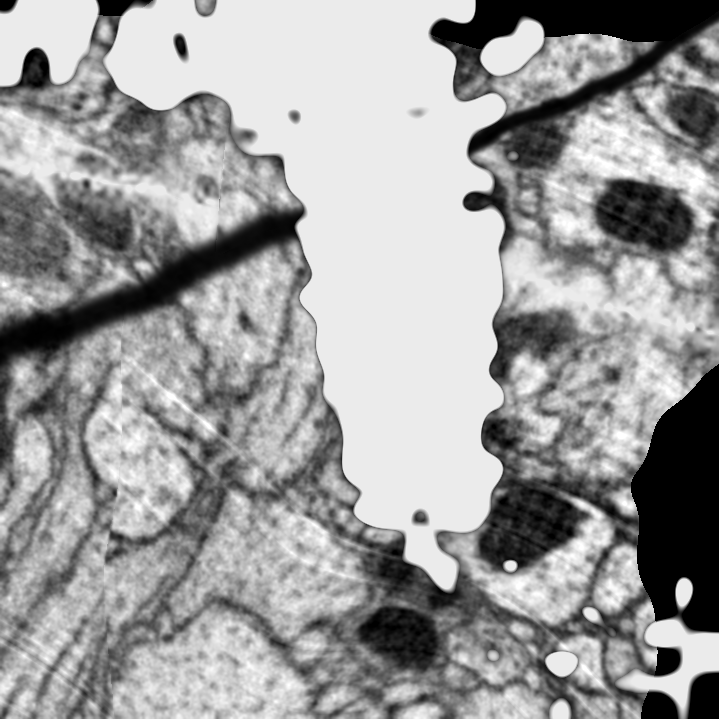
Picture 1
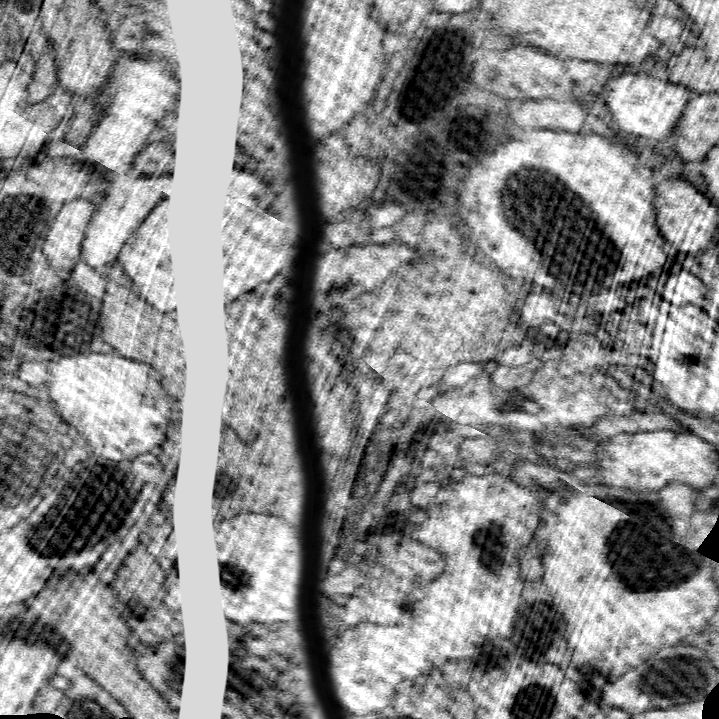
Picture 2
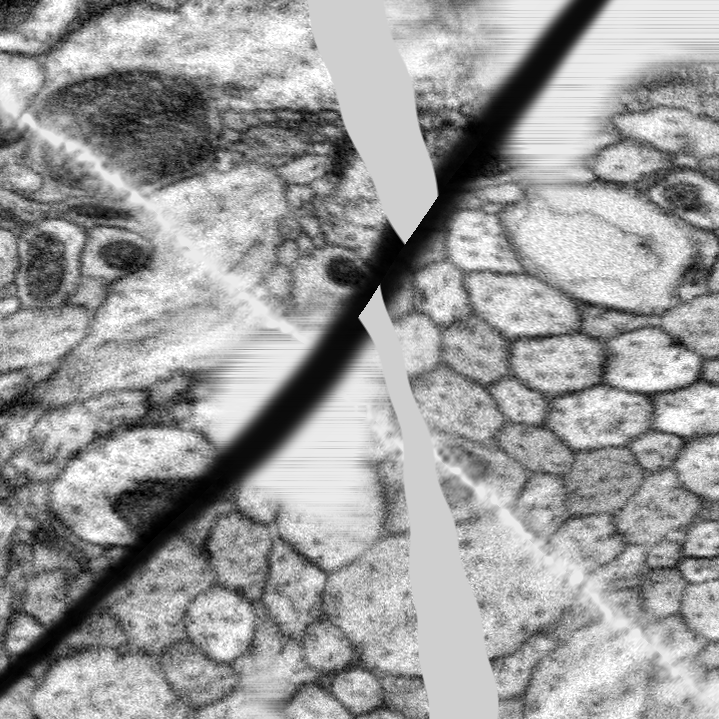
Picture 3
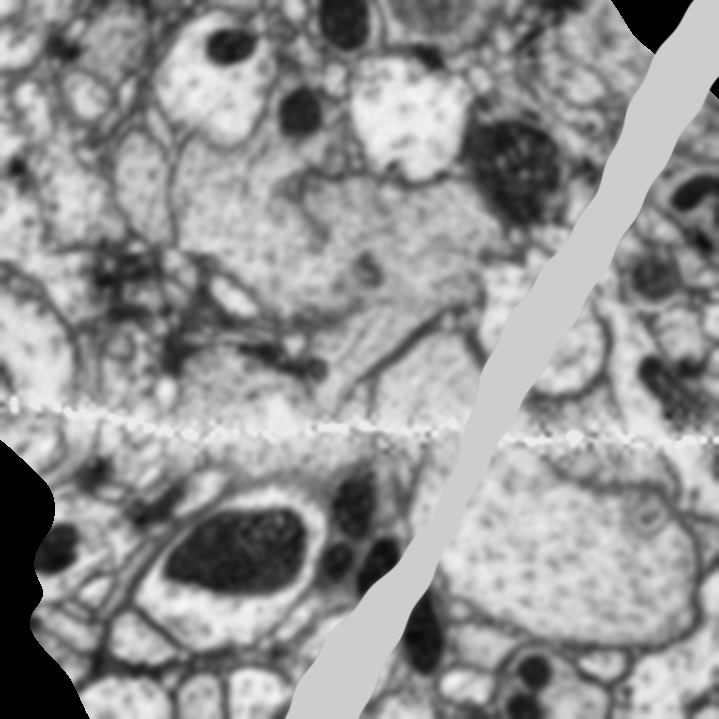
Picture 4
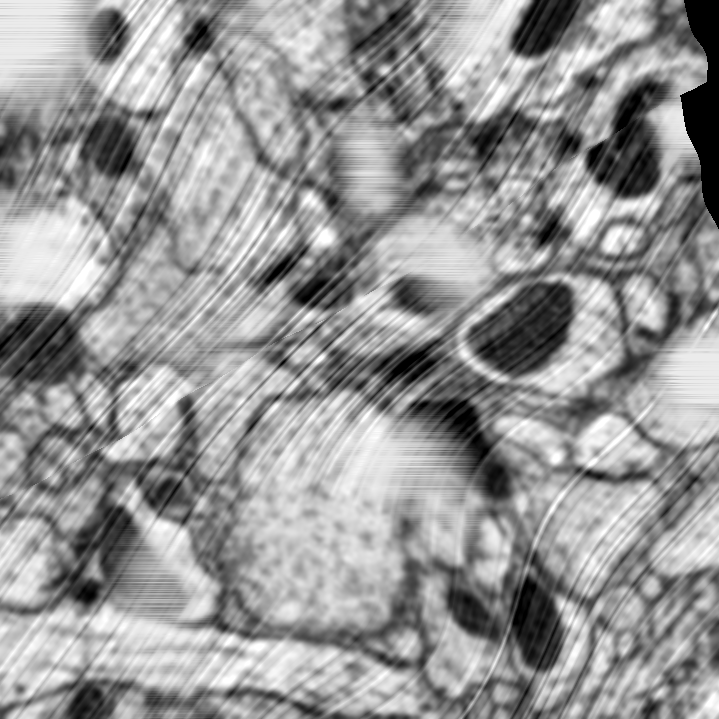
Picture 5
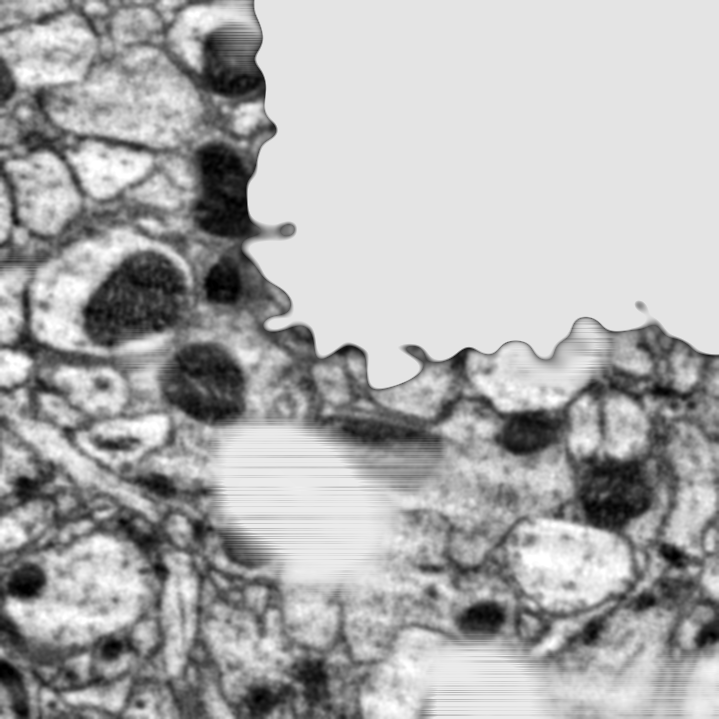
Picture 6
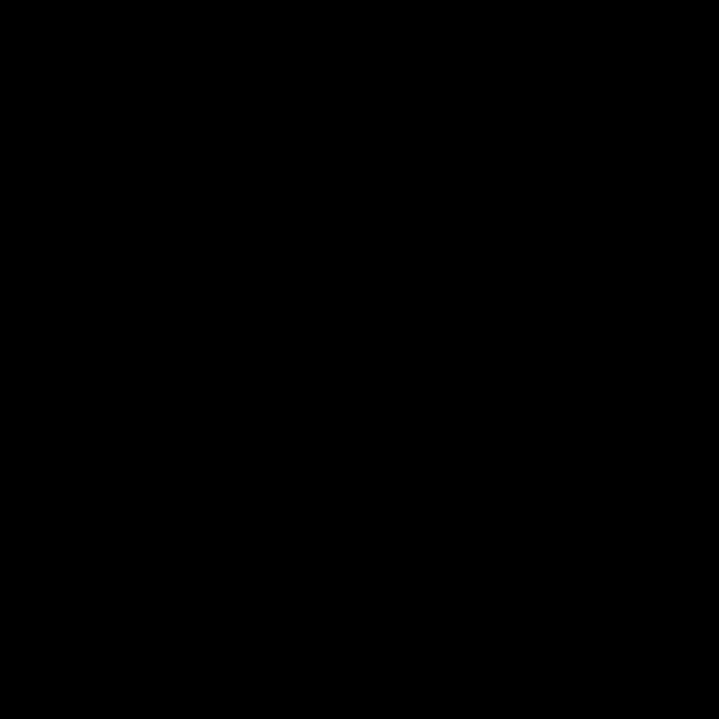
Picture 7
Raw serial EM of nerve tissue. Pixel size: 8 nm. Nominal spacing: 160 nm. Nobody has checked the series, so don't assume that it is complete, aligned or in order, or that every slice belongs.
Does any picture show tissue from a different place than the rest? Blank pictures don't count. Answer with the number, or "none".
3

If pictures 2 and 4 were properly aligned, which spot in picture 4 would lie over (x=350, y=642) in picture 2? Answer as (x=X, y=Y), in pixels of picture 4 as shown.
(x=52, y=120)

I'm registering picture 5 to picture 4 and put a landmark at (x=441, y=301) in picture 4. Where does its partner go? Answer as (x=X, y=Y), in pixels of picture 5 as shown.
(x=204, y=347)

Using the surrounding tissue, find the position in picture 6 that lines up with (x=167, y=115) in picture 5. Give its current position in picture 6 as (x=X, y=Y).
(x=415, y=616)

